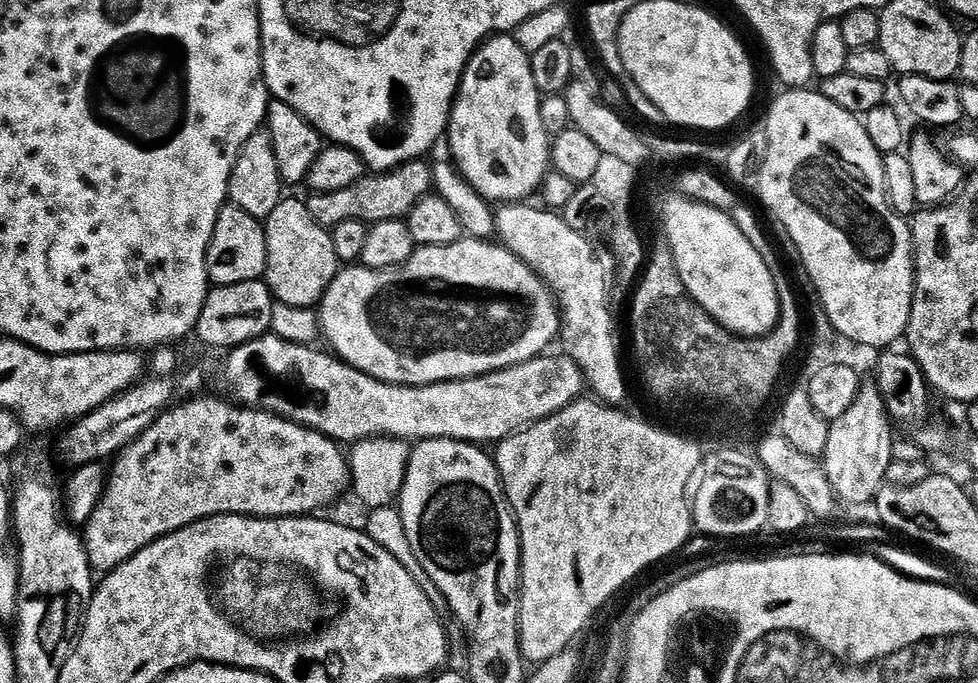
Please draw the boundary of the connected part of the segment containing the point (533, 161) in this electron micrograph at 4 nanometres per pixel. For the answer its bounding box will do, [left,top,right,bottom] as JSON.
[446,34,552,206]

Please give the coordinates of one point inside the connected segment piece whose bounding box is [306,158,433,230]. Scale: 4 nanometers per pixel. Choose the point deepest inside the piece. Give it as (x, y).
(384, 196)

